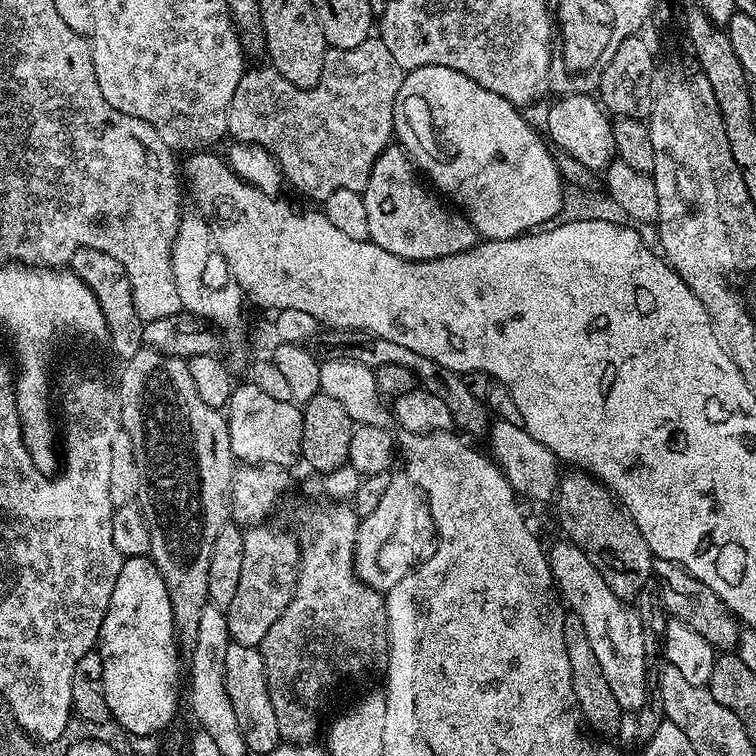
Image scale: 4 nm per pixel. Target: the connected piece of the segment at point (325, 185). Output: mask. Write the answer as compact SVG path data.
M370 38L366 42L362 42L362 46L354 46L350 50L329 48L327 54L324 55L322 78L312 88L299 88L286 82L286 78L282 78L282 74L278 74L276 69L271 66L265 66L265 68L249 67L238 82L238 86L234 86L234 98L230 98L230 106L226 110L228 136L241 144L256 144L258 147L266 149L279 162L280 171L283 172L285 181L289 185L293 184L302 195L309 196L312 200L323 202L336 190L352 190L363 193L366 182L370 178L370 170L374 166L378 154L382 154L382 150L386 150L393 143L394 102L398 98L398 90L402 86L405 75L405 69L400 68L398 62L394 62L390 50L386 50L386 46L379 38Z

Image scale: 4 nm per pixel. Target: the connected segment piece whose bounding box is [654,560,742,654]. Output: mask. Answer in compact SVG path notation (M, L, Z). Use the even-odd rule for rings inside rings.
M669 560L655 561L654 583L659 592L659 603L671 619L681 620L686 626L690 626L690 630L698 630L698 634L702 634L702 638L706 638L706 642L710 642L710 646L721 653L728 654L735 649L736 643L740 641L741 625L720 601L718 594L710 590L710 586L698 582L698 578Z

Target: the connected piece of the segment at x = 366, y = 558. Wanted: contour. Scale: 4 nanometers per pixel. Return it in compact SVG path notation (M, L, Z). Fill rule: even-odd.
M399 475L392 476L382 502L378 502L372 513L362 517L356 529L356 574L361 584L368 584L381 594L398 586L402 578L431 556L438 539L424 493L407 475Z

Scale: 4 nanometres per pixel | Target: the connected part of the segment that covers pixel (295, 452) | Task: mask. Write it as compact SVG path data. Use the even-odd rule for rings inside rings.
M250 382L233 387L226 405L233 457L248 466L285 466L301 459L303 411L292 400L270 398Z

